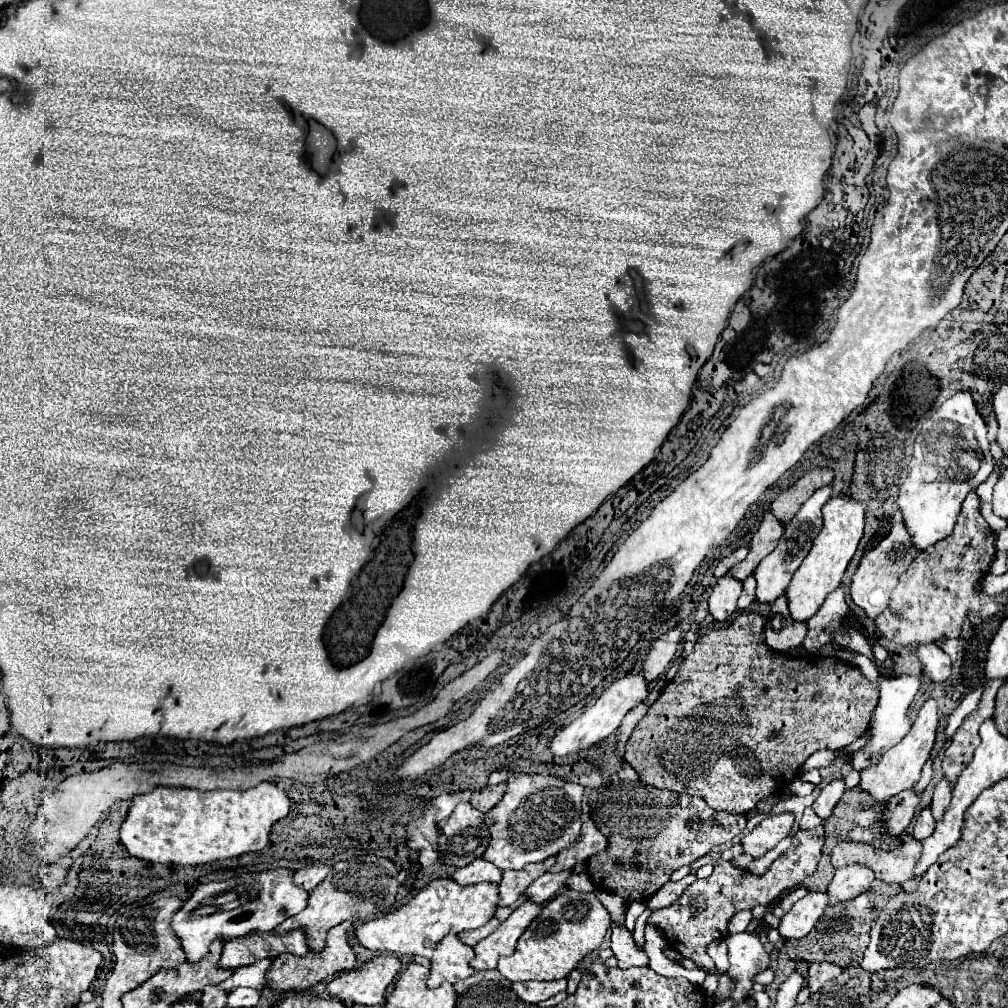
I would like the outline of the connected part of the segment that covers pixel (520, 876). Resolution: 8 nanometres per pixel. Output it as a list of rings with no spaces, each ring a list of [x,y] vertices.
[[[549,857],[541,863],[525,865],[519,871],[503,871],[503,879],[499,883],[499,903],[497,903],[497,907],[513,905],[523,895],[523,891],[529,887],[529,883],[533,883],[537,877],[541,877],[553,863],[555,863],[555,857]]]

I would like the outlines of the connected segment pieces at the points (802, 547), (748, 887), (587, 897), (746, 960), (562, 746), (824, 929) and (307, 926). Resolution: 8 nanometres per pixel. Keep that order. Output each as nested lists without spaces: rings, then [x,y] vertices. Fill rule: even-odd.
[[[821,487],[817,489],[809,501],[805,501],[799,509],[799,513],[791,519],[789,525],[785,525],[783,537],[779,539],[777,547],[757,565],[755,569],[755,579],[757,579],[757,587],[755,587],[755,599],[759,603],[773,603],[777,597],[781,597],[785,593],[785,587],[789,585],[793,573],[799,569],[801,561],[805,559],[805,555],[809,553],[813,539],[817,537],[817,531],[821,529],[821,507],[825,505],[825,501],[831,497],[831,487]]]
[[[815,827],[811,831],[797,831],[791,847],[781,857],[777,857],[771,863],[769,871],[761,877],[745,869],[737,869],[729,861],[719,863],[715,865],[711,877],[697,879],[673,905],[653,911],[647,921],[659,927],[669,939],[671,947],[679,951],[683,957],[695,961],[699,967],[713,969],[715,963],[707,955],[707,945],[715,939],[727,937],[729,919],[743,909],[751,909],[755,905],[771,905],[777,897],[795,889],[805,877],[809,877],[815,871],[821,859],[823,843],[825,843],[823,827]]]
[[[563,889],[547,907],[533,919],[533,923],[519,937],[517,949],[511,957],[501,957],[497,971],[509,981],[557,981],[569,977],[581,959],[591,955],[603,943],[609,929],[609,911],[601,905],[595,893]]]
[[[737,933],[737,935],[729,935],[727,937],[727,945],[729,945],[729,975],[735,979],[735,987],[731,991],[731,999],[735,999],[737,1003],[747,999],[747,993],[753,985],[753,977],[767,969],[771,963],[769,953],[763,949],[759,937],[751,935],[751,933]]]
[[[641,673],[635,675],[625,675],[621,679],[617,679],[611,687],[607,687],[607,691],[603,691],[603,695],[575,721],[571,721],[567,727],[563,727],[549,743],[549,751],[557,757],[563,755],[571,755],[571,753],[579,753],[579,751],[587,751],[591,747],[595,747],[599,741],[603,741],[605,737],[609,737],[623,721],[623,717],[637,707],[641,701],[645,701],[647,697],[647,685]]]
[[[827,905],[821,919],[817,921],[817,925],[809,931],[809,935],[805,935],[803,939],[791,939],[787,941],[787,955],[789,959],[793,961],[827,961],[827,963],[837,963],[841,969],[849,969],[849,967],[859,967],[861,965],[861,955],[867,947],[867,937],[855,937],[853,933],[847,933],[845,935],[845,923],[841,925],[835,925],[833,921],[841,921],[841,919],[833,919],[833,907]],[[829,923],[831,923],[831,929],[829,931]]]
[[[365,855],[365,857],[353,857],[347,861],[339,861],[333,865],[329,875],[317,885],[309,897],[307,897],[307,907],[297,913],[293,919],[287,919],[281,923],[277,929],[273,929],[277,935],[285,935],[293,929],[303,929],[305,933],[305,943],[311,951],[321,951],[325,947],[325,937],[327,931],[347,919],[365,919],[367,915],[375,913],[385,913],[395,901],[395,893],[399,887],[397,877],[397,867],[383,857],[375,855]]]

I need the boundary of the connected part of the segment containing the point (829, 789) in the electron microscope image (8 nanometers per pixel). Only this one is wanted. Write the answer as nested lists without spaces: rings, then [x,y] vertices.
[[[835,779],[831,781],[827,787],[823,787],[823,791],[819,793],[819,797],[815,799],[813,803],[813,811],[821,817],[821,819],[827,819],[833,811],[833,807],[837,805],[837,801],[841,799],[841,795],[845,793],[845,785],[843,785],[843,779]]]

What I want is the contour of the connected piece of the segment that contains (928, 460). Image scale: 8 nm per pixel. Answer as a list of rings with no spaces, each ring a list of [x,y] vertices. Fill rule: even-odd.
[[[955,393],[925,421],[927,423],[923,423],[923,429],[915,439],[909,475],[899,487],[897,497],[905,529],[917,551],[925,551],[951,535],[967,493],[975,491],[995,467],[995,459],[989,453],[987,425],[977,413],[975,401],[969,393]]]

